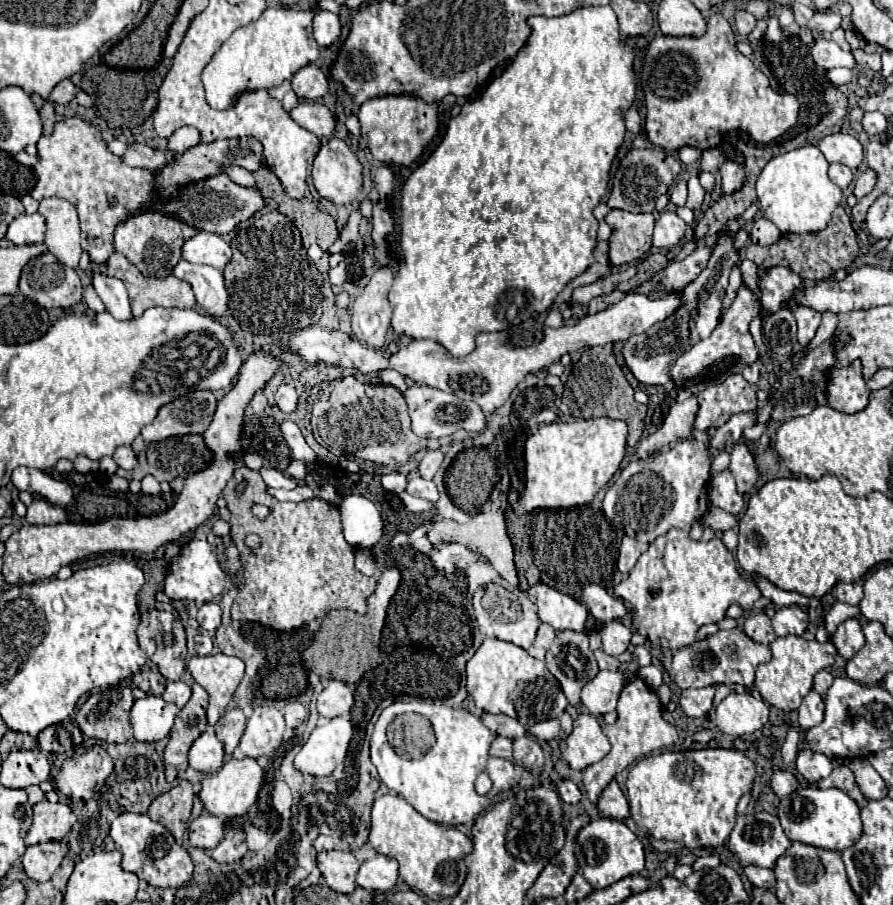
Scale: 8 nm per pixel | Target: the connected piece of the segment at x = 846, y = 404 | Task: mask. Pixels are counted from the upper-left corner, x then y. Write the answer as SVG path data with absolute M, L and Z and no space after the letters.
M855 361L849 367L833 369L833 377L829 379L829 405L843 413L863 411L869 403L869 389L865 385L861 363Z

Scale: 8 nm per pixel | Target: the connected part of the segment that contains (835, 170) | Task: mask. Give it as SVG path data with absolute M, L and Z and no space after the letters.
M831 163L831 165L829 165L829 179L831 179L835 185L839 185L841 189L847 189L847 187L851 185L851 181L853 181L853 173L851 173L851 169L845 167L845 165Z

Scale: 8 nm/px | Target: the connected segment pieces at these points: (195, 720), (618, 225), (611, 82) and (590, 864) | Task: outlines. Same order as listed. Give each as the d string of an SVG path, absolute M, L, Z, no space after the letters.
M193 683L193 695L189 703L175 717L175 725L169 733L169 743L165 747L165 775L167 781L175 781L181 769L187 769L187 753L191 743L205 731L207 719L207 691Z
M611 209L605 217L613 229L609 237L609 265L621 267L639 261L651 249L655 217L651 213L629 213Z
M585 7L577 9L565 17L531 17L531 37L527 45L517 53L511 65L501 77L491 81L487 89L473 101L467 101L457 117L447 125L447 133L433 155L419 165L403 185L401 199L401 249L403 259L399 271L393 279L393 287L387 295L393 319L391 327L397 337L409 339L431 339L443 345L453 357L465 357L475 347L475 335L483 331L507 331L521 321L527 321L533 313L545 313L561 289L581 275L591 265L591 251L597 243L597 219L593 217L593 207L605 197L609 183L609 167L617 149L625 137L623 111L631 107L635 99L635 73L633 73L633 51L619 41L619 25L615 11L605 7Z
M593 819L577 835L577 855L583 877L591 883L593 889L605 889L623 877L635 875L645 867L645 851L637 835L617 819Z

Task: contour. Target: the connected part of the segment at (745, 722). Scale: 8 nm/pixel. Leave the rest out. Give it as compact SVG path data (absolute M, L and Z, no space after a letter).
M731 693L717 705L717 727L733 737L763 729L769 721L769 707L751 693Z

